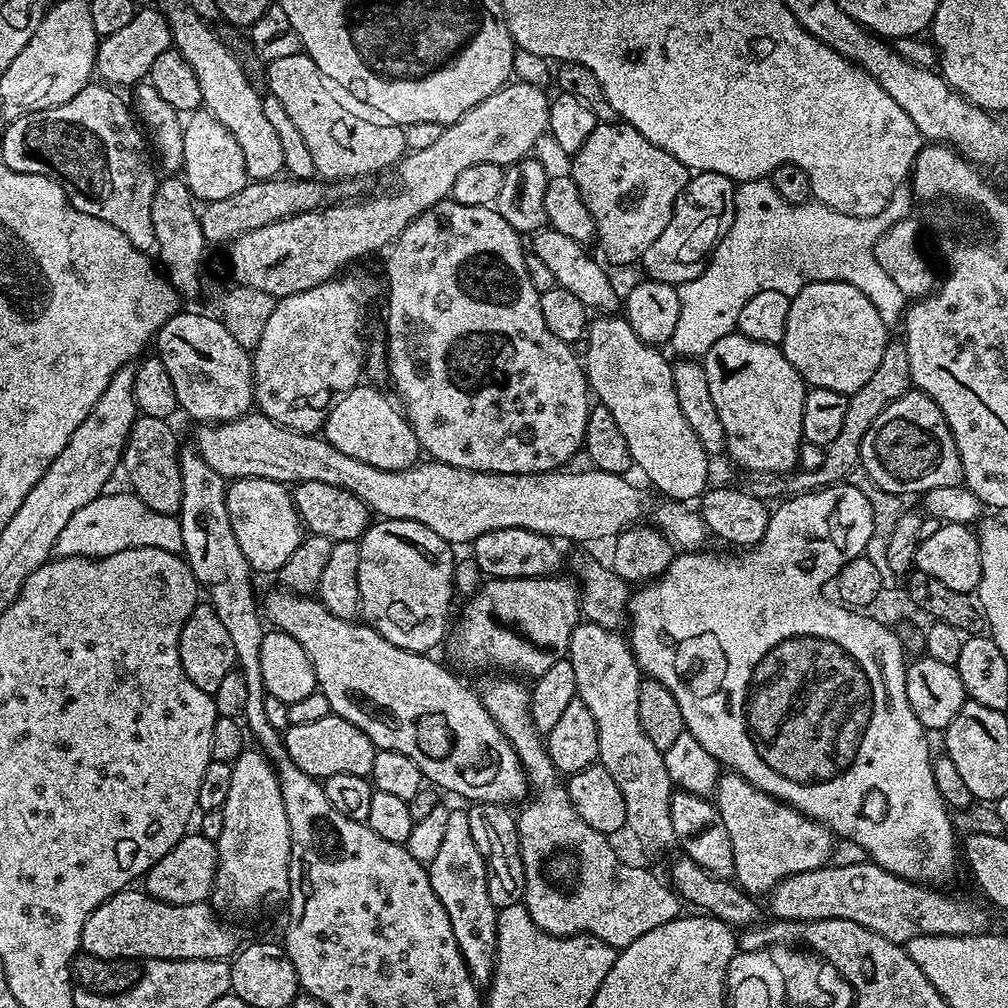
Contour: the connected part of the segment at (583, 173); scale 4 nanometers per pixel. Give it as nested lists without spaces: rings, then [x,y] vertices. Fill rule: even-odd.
[[[623,122],[597,123],[596,128],[571,157],[570,162],[572,181],[578,186],[582,202],[586,202],[586,210],[590,210],[596,223],[594,234],[598,240],[600,238],[600,248],[605,256],[603,259],[609,265],[632,264],[635,260],[637,263],[644,257],[646,250],[650,250],[654,238],[658,238],[658,234],[666,230],[666,222],[670,222],[674,202],[678,194],[682,194],[682,190],[688,185],[690,169],[682,162],[678,162],[674,154],[666,154],[666,150],[654,146],[654,142],[642,138],[638,130]]]

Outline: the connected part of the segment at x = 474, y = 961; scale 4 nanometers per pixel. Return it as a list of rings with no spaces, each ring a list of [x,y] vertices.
[[[449,811],[446,831],[432,863],[427,865],[430,886],[438,894],[438,902],[446,906],[450,914],[450,926],[454,926],[454,938],[462,950],[462,958],[477,985],[492,983],[492,972],[496,969],[496,913],[488,893],[488,867],[484,864],[478,846],[474,846],[474,834],[470,834],[470,818],[467,811]]]

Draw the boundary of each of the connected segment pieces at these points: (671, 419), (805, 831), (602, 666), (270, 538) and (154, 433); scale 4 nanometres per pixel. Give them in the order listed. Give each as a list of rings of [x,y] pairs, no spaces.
[[[620,314],[597,315],[588,325],[587,344],[588,387],[614,414],[614,422],[630,446],[633,465],[641,468],[645,478],[669,501],[692,502],[703,496],[710,484],[710,457],[678,406],[670,360],[659,347],[642,342]]]
[[[728,770],[721,775],[716,783],[714,803],[722,814],[722,822],[726,822],[726,831],[730,833],[730,846],[734,846],[735,883],[753,898],[763,897],[771,892],[775,884],[794,874],[825,867],[833,859],[834,833],[825,824],[819,824],[817,820],[803,816],[797,808],[792,808],[789,804],[784,804],[770,794],[758,790],[737,772]]]
[[[581,622],[570,634],[570,646],[567,659],[574,666],[574,682],[576,694],[594,714],[594,722],[598,726],[598,760],[606,770],[610,770],[610,778],[622,790],[622,798],[626,798],[626,828],[633,832],[648,848],[668,848],[676,844],[674,825],[670,823],[670,798],[674,785],[670,774],[666,770],[664,754],[646,738],[642,730],[642,721],[638,718],[638,690],[642,673],[636,664],[632,649],[623,635],[611,628],[603,628],[597,624]]]
[[[261,476],[231,481],[226,494],[226,511],[230,513],[234,538],[238,538],[238,546],[242,549],[242,554],[246,554],[246,562],[252,567],[253,573],[279,573],[286,558],[298,550],[302,525],[289,485]]]
[[[137,415],[124,446],[122,472],[128,475],[127,487],[142,502],[146,502],[150,510],[176,516],[182,506],[182,470],[178,470],[182,444],[176,441],[176,432],[170,425],[168,420],[162,418]]]

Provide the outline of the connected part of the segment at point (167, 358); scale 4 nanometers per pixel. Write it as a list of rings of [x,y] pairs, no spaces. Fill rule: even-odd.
[[[181,310],[171,316],[154,337],[154,352],[160,357],[170,382],[174,382],[174,394],[179,411],[193,416],[196,422],[227,422],[244,416],[253,407],[252,358],[249,349],[238,346],[230,330],[215,315],[203,316],[200,312]]]

